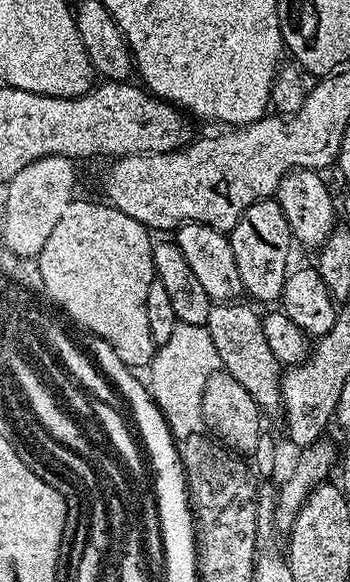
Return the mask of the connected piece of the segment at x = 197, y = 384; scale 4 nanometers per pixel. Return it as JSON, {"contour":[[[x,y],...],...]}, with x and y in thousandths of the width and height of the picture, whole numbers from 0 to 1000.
{"contour":[[[506,553],[477,588],[463,588],[434,610],[434,624],[417,634],[417,662],[434,687],[471,715],[500,758],[520,759],[546,749],[569,749],[586,741],[577,718],[577,677],[589,670],[589,656],[611,641],[631,637],[623,600],[611,595],[611,581],[600,581],[600,567],[577,557],[520,557]]]}

